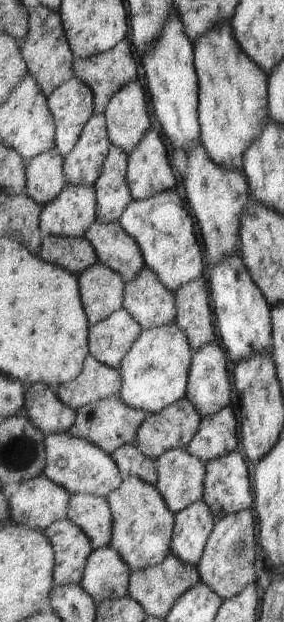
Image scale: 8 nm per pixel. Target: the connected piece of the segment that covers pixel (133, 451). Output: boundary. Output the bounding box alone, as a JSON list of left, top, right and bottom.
[112,444,159,486]

